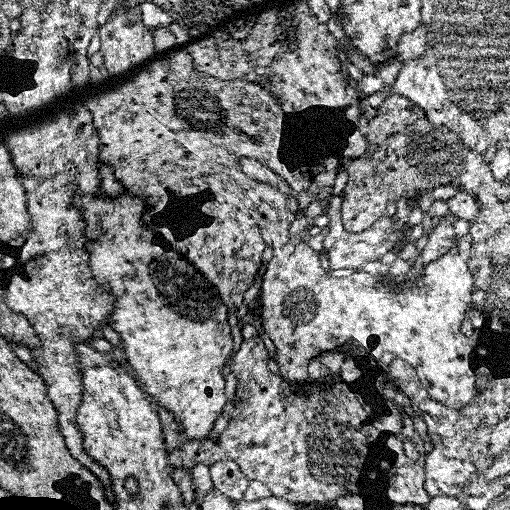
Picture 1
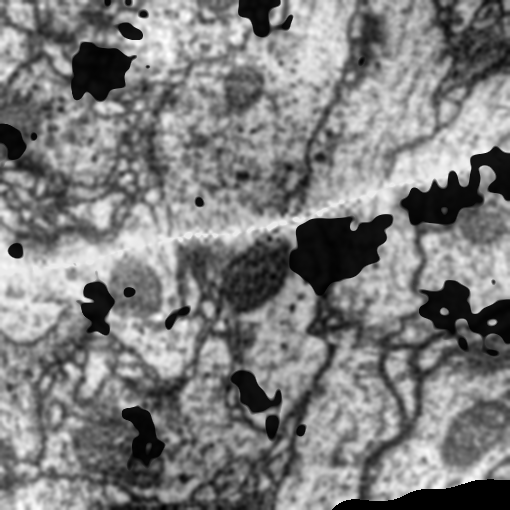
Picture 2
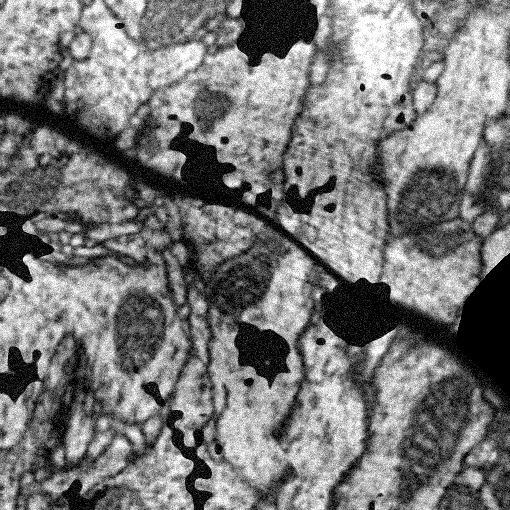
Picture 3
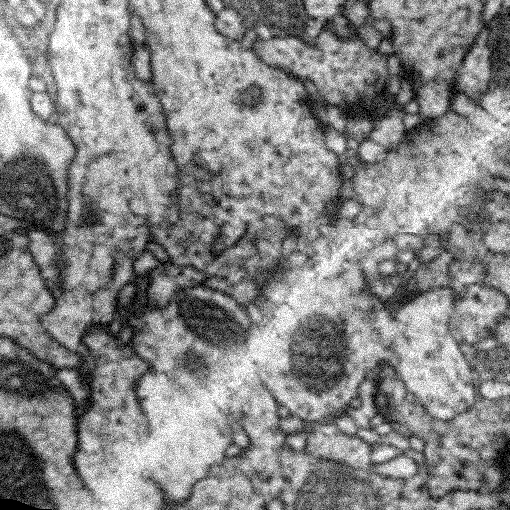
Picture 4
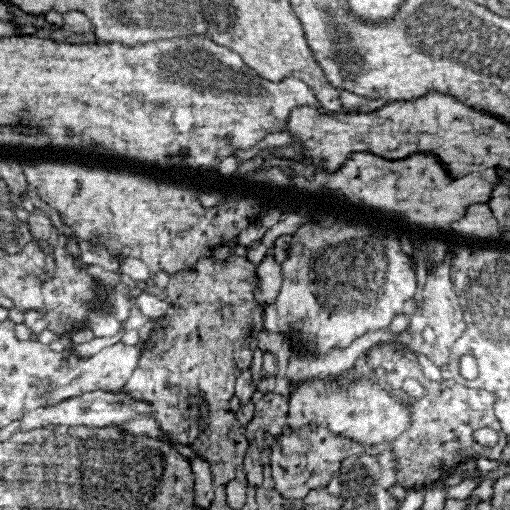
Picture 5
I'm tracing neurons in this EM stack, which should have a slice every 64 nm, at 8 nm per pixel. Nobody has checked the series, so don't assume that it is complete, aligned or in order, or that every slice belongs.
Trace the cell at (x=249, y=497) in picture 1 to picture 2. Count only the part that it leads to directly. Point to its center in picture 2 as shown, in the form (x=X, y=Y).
(x=208, y=493)

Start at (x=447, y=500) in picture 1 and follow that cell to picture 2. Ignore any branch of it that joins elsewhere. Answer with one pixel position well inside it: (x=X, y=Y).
(x=25, y=472)

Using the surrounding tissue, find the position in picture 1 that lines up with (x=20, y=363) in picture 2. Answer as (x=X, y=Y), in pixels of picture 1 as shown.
(x=460, y=432)

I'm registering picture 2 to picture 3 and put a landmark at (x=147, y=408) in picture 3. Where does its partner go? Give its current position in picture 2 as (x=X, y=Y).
(x=169, y=367)

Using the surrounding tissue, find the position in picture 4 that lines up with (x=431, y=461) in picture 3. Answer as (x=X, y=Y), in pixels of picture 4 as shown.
(x=14, y=487)

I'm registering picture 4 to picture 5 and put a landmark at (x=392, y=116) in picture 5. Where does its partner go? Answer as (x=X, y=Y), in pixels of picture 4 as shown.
(x=97, y=423)

